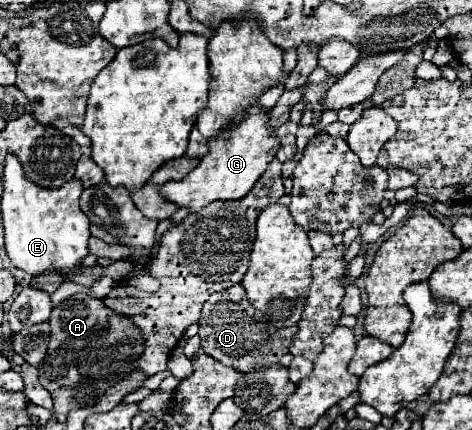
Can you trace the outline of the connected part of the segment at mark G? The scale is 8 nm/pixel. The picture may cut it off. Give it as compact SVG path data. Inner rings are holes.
M258 101L244 111L244 119L236 127L222 129L222 133L210 139L210 143L214 145L192 173L188 173L182 181L170 181L160 189L160 193L168 201L180 207L188 207L192 213L200 211L216 199L242 199L262 177L268 163L276 157L280 149L280 139L276 131L268 129L268 109L262 109Z

